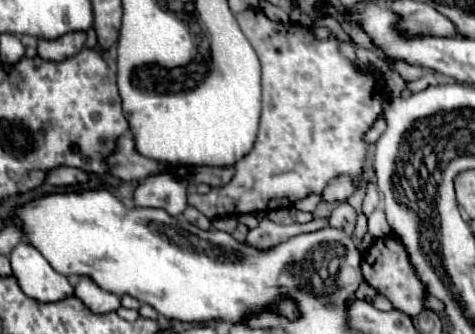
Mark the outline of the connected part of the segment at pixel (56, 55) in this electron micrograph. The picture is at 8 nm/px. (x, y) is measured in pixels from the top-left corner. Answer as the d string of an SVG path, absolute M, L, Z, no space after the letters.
M76 31L76 33L66 33L54 41L40 39L38 41L38 55L46 61L62 61L66 57L76 55L86 43L86 33Z

